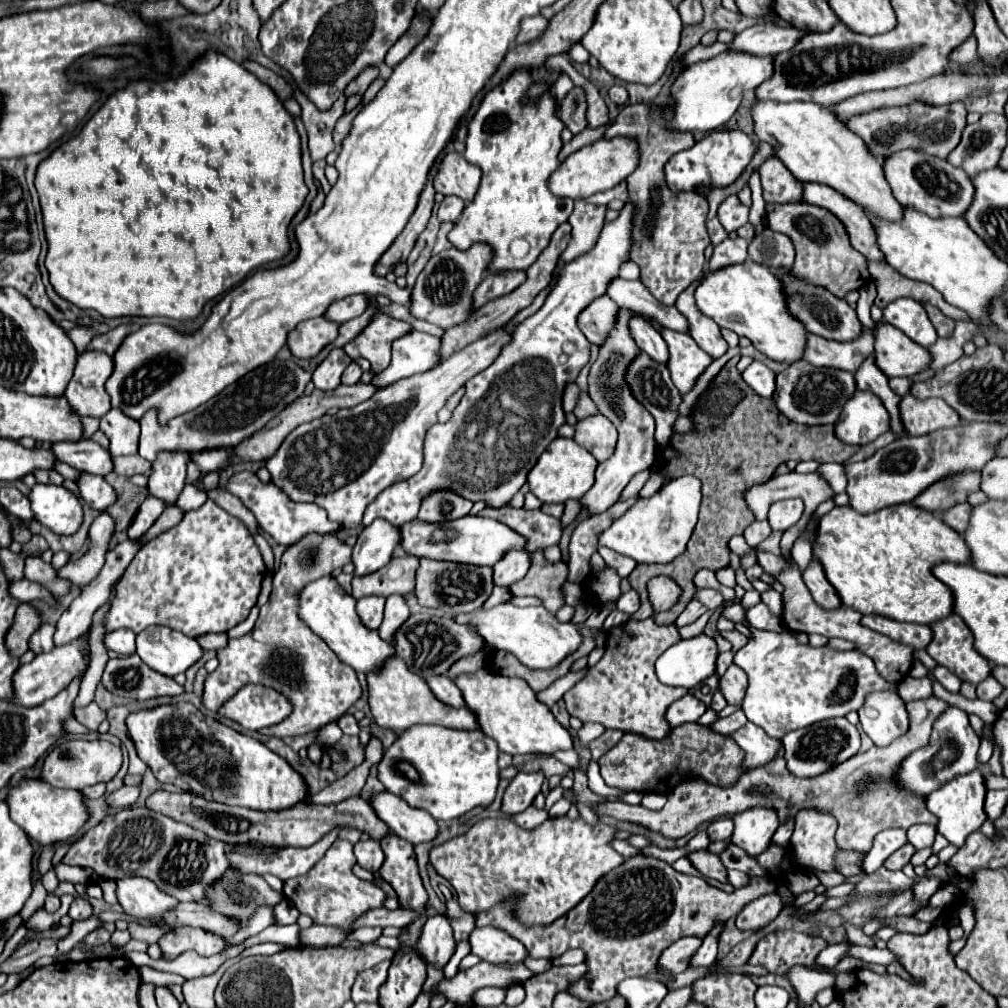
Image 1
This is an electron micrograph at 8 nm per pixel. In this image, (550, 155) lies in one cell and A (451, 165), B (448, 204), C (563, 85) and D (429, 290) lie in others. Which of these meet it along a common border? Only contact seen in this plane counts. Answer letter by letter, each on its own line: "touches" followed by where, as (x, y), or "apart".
A: touches (480, 179)
B: touches (460, 213)
C: touches (554, 95)
D: touches (477, 242)

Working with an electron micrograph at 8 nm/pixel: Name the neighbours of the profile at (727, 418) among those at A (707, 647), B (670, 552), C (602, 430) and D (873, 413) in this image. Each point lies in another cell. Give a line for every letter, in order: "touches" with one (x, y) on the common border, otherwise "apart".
A: apart
B: touches (695, 524)
C: apart
D: touches (843, 440)

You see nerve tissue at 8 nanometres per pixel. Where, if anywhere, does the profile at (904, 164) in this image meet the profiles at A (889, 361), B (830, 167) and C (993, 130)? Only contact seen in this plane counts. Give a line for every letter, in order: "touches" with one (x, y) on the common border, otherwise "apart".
A: apart
B: touches (890, 186)
C: touches (959, 167)

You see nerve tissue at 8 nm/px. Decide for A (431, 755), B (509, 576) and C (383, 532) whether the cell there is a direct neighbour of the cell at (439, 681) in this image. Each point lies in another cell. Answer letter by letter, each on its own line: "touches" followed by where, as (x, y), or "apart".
A: apart
B: apart
C: apart

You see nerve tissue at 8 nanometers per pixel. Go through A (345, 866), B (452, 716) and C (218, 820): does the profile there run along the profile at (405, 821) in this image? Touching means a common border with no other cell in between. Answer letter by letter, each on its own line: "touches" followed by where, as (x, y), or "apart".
A: apart
B: apart
C: touches (378, 817)

